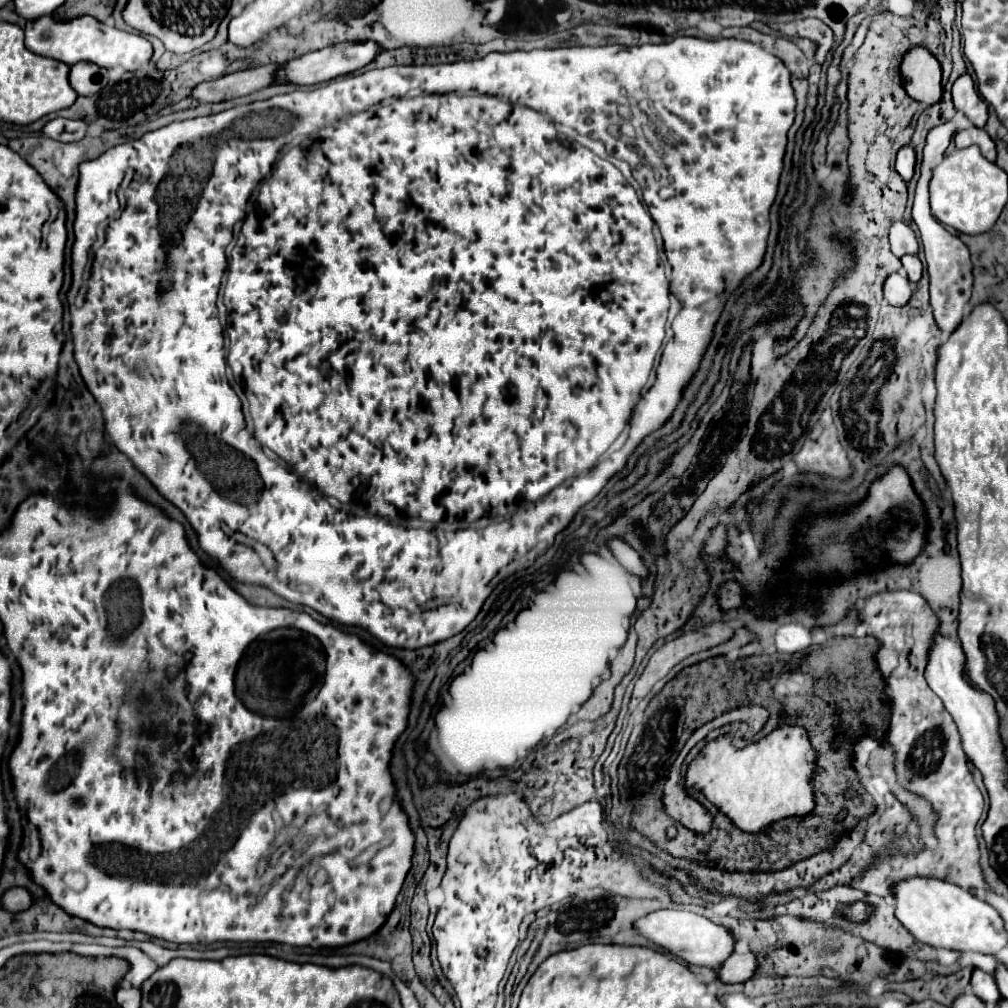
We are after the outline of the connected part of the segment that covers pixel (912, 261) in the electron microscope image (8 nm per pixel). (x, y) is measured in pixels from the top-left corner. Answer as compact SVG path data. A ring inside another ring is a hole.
M905 255L905 257L901 257L901 265L903 265L903 269L905 269L905 273L907 273L907 279L911 281L911 283L917 283L919 279L921 279L921 261L915 257L915 255Z

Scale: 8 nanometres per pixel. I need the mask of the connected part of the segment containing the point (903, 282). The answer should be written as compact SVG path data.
M893 273L885 279L883 283L883 295L885 295L885 301L893 307L901 307L905 305L909 299L911 299L911 283L905 279L905 275L901 273Z

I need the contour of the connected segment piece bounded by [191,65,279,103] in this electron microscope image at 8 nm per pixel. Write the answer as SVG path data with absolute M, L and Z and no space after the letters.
M263 65L247 71L237 71L233 75L225 75L207 83L199 83L191 97L203 103L219 103L235 97L249 95L253 91L259 91L275 81L275 69L279 65Z

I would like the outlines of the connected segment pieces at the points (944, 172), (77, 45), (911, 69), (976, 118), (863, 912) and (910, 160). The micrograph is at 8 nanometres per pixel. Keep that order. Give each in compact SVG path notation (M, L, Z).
M979 147L959 149L945 155L945 159L933 169L933 177L929 181L929 201L931 213L939 223L953 227L959 233L979 235L995 225L1005 207L1007 175L995 163L985 161Z
M45 15L41 19L27 21L25 47L37 55L51 57L69 65L75 65L79 61L89 61L107 69L121 65L125 71L137 69L141 63L147 63L153 55L153 45L145 37L137 33L119 31L115 27L107 27L105 23L99 23L97 19L93 19L91 15L83 15L71 21L55 21L51 15Z
M917 47L905 55L905 63L901 65L901 75L905 83L905 91L925 105L935 105L941 101L941 65L939 61L923 47Z
M965 73L953 83L953 103L955 109L965 113L975 127L983 127L987 123L987 103L977 95L971 75Z
M857 901L857 903L853 903L853 907L849 907L849 911L843 911L843 915L851 921L853 919L867 919L867 913L869 913L869 907L863 901Z
M905 145L897 151L897 163L895 163L897 173L909 181L913 177L913 169L915 169L915 149L911 145Z

